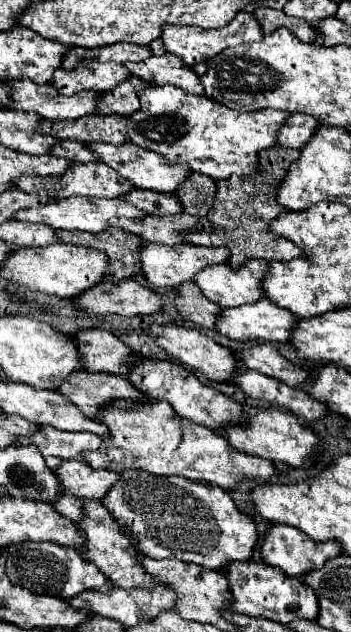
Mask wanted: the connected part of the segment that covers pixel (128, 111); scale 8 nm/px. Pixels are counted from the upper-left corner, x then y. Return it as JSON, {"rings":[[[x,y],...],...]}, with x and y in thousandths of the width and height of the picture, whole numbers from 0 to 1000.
{"rings":[[[365,128],[348,131],[342,138],[325,138],[319,144],[308,144],[296,150],[296,163],[285,163],[285,179],[296,182],[382,182],[399,172],[399,160],[393,160],[393,141]]]}

